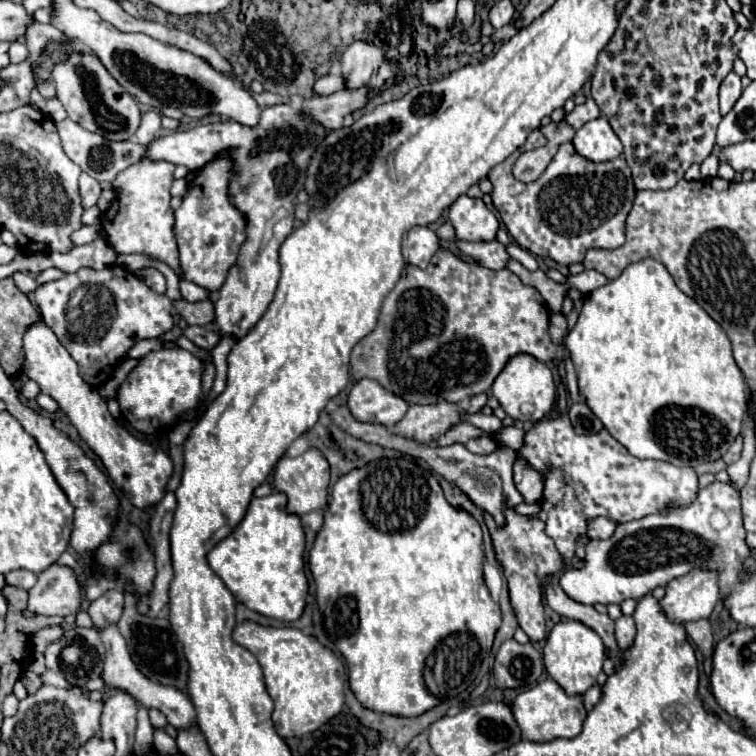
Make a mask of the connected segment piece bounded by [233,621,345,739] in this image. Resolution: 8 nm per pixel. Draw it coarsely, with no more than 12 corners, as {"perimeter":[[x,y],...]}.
{"perimeter":[[245,621],[277,735],[303,737],[345,705],[343,663],[293,627]]}

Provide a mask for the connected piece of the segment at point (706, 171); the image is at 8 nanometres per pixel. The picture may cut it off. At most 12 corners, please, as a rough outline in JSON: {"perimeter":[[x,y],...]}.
{"perimeter":[[717,153],[701,163],[703,179],[715,177],[719,167]]}

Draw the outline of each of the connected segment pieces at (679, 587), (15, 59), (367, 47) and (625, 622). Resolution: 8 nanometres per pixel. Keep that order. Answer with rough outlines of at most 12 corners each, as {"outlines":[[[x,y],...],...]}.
{"outlines":[[[693,569],[667,585],[671,621],[709,617],[719,571]],[[11,43],[8,53],[14,64],[25,61],[29,51],[25,43]],[[355,41],[341,57],[345,89],[371,79],[383,51]],[[631,617],[615,621],[615,637],[621,649],[633,645],[637,627]]]}

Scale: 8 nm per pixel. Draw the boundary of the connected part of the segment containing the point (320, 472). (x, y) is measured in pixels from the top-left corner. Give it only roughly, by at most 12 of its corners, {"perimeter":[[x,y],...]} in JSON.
{"perimeter":[[317,447],[285,455],[275,489],[287,511],[303,515],[327,503],[329,461]]}

